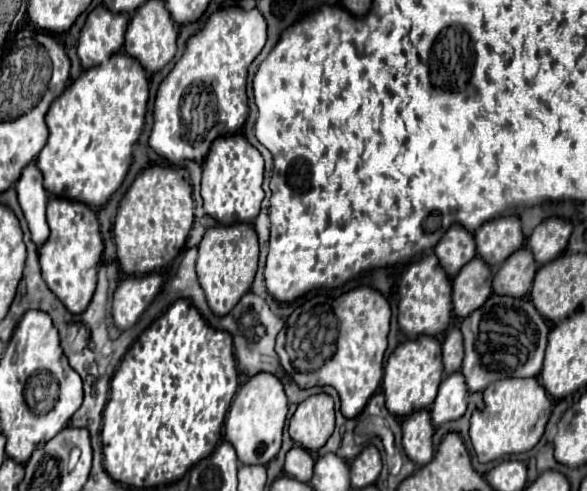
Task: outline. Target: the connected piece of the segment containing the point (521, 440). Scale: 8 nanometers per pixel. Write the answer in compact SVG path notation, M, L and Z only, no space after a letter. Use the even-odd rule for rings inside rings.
M504 378L490 384L484 390L484 406L476 408L470 420L470 438L478 460L488 464L506 454L532 450L546 430L552 406L552 398L536 378Z

